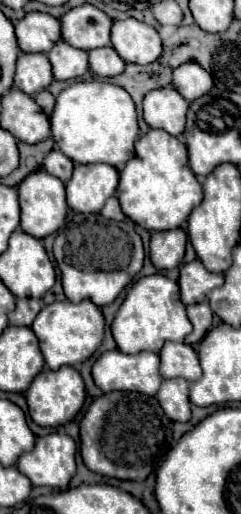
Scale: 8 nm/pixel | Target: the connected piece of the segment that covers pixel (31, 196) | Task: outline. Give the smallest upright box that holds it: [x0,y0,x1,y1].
[19,169,67,239]

